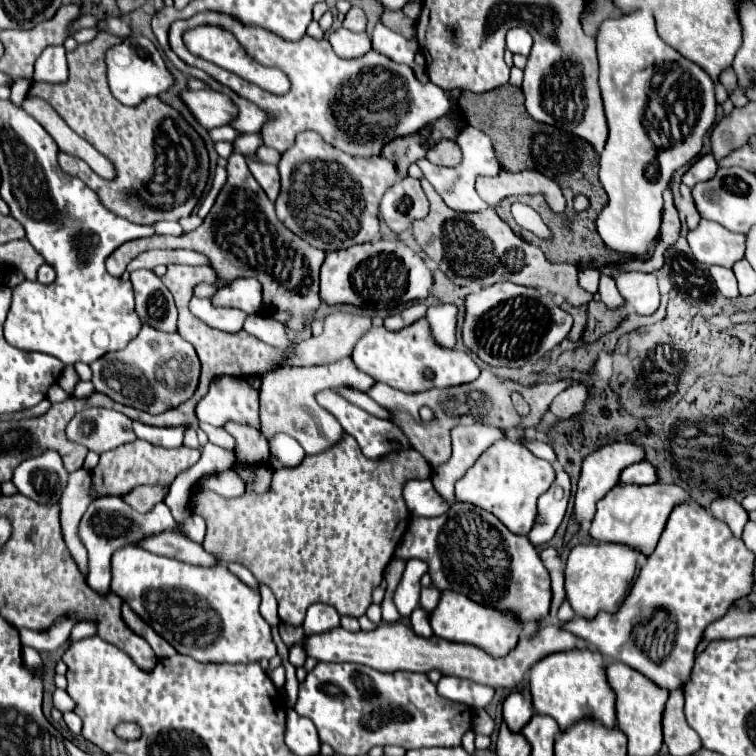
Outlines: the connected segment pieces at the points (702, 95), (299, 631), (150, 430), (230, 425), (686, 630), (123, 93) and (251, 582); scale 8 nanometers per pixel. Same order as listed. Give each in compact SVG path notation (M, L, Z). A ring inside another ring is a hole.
M636 9L618 19L604 19L596 35L596 49L600 65L598 85L610 131L600 155L600 181L608 193L608 205L596 221L596 229L604 245L620 255L618 261L600 267L602 275L616 279L624 265L648 259L648 249L658 237L662 221L662 193L668 187L672 173L700 153L702 139L716 119L716 99L708 73L658 37L650 9ZM656 71L678 71L676 101L678 105L682 103L682 111L676 111L676 115L682 137L670 137L666 139L666 145L656 145L644 127L650 81Z
M280 622L278 630L281 639L286 644L288 649L290 649L294 643L302 640L305 636L302 626L294 627L288 625L287 623Z
M134 421L134 433L156 445L156 447L164 447L164 449L172 449L172 447L180 447L184 433L186 433L188 425L180 425L180 427L152 427L152 425L144 425Z
M228 421L224 429L238 439L238 461L248 461L254 465L268 461L268 443L256 427Z
M696 501L680 503L680 507L674 507L662 531L656 551L646 559L620 611L614 615L600 613L596 619L592 619L592 623L584 623L584 619L574 617L570 623L564 623L560 627L586 639L588 645L598 649L606 661L608 659L622 661L634 667L636 671L640 671L642 675L646 675L652 683L656 683L662 689L668 689L668 691L682 689L690 679L696 647L702 639L704 627L716 621L720 615L724 615L724 611L738 597L744 597L752 591L754 587L752 559L754 559L754 553L746 549L746 545L740 539L734 539L726 523L720 523L718 519L714 519L712 513L702 509Z
M132 33L128 41L122 41L106 51L106 69L112 95L124 105L138 105L140 101L144 101L144 97L156 97L174 83L160 51L154 47L150 39L138 33Z
M229 563L228 569L235 574L241 581L244 581L248 587L252 587L256 593L260 593L260 583L256 581L256 577L248 571L246 567L244 567L240 563Z

